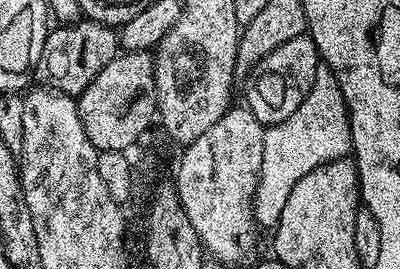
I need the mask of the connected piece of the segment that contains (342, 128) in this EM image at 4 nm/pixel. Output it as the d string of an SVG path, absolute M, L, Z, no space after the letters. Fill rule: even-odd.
M319 65L314 84L304 101L300 101L300 109L284 121L266 127L262 175L253 197L255 224L262 226L263 223L267 229L277 227L280 213L284 213L284 201L288 201L288 193L292 193L296 181L300 181L300 177L308 177L312 169L347 158L350 154L350 111L346 107L344 93L340 93L338 78L330 68Z

